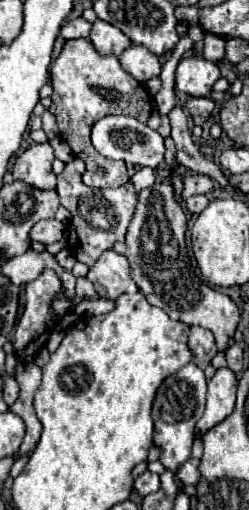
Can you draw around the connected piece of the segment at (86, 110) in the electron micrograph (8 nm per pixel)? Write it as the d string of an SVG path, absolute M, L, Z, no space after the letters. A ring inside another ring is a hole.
M68 39L64 43L62 53L50 65L52 79L52 105L50 113L54 113L60 129L60 137L72 147L72 153L86 163L86 171L82 181L90 187L120 187L130 177L126 173L126 165L122 161L112 161L102 157L94 145L90 143L90 129L96 121L106 115L132 115L140 121L146 121L152 111L152 97L140 81L130 77L116 55L100 55L90 39ZM98 167L104 169L104 175L98 173Z

